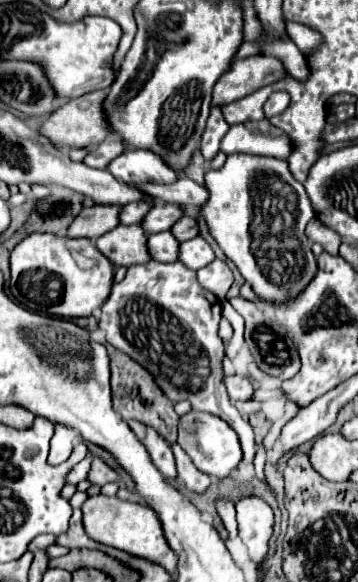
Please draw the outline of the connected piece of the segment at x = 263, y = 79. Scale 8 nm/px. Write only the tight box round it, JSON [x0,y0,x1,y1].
[212,56,286,104]

